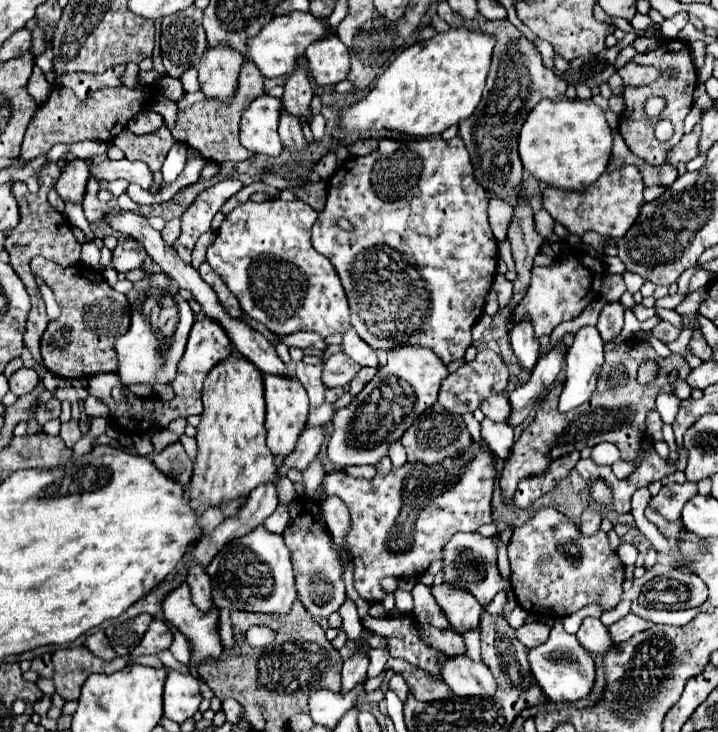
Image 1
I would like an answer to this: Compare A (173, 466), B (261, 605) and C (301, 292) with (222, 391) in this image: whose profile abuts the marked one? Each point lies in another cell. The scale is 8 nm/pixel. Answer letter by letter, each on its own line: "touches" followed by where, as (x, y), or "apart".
A: touches (192, 474)
B: touches (270, 531)
C: apart

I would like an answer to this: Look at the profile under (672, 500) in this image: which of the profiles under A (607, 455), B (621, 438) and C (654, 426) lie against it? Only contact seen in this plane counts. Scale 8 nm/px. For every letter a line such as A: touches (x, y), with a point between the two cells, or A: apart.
A: apart
B: apart
C: apart

